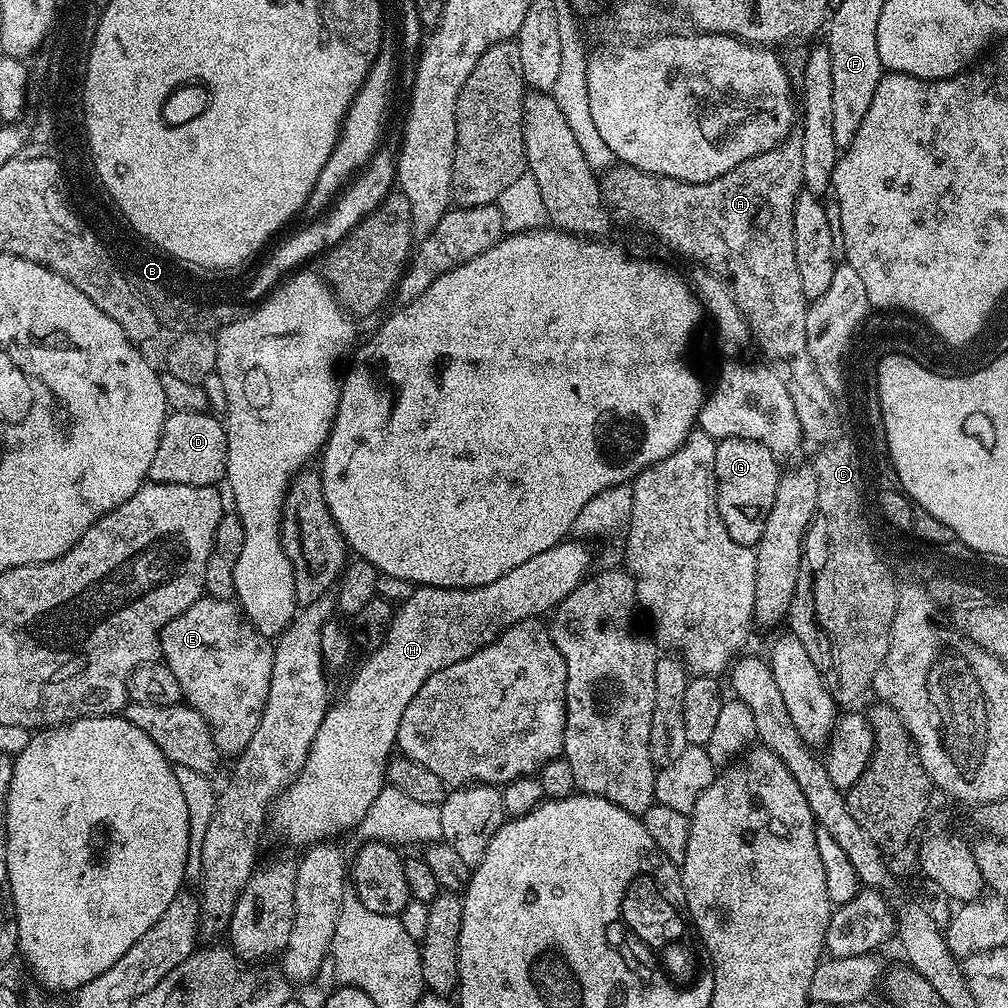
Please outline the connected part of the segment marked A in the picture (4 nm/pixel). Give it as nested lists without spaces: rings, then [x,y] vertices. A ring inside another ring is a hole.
[[[799,134],[789,135],[778,146],[766,150],[766,154],[758,154],[742,162],[734,166],[734,170],[726,170],[726,174],[722,174],[722,178],[714,178],[714,182],[682,182],[678,178],[655,176],[627,166],[612,166],[602,176],[604,202],[619,223],[621,220],[624,224],[637,224],[653,232],[678,255],[693,260],[700,264],[696,266],[727,281],[732,296],[748,320],[751,339],[764,355],[761,356],[763,363],[774,370],[782,386],[786,386],[805,437],[816,444],[828,436],[838,404],[837,397],[814,370],[806,338],[806,314],[810,302],[802,290],[802,278],[798,278],[794,246],[794,202],[803,188],[802,138]]]

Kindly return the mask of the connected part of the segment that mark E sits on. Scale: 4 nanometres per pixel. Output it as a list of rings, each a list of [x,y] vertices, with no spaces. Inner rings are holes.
[[[203,595],[178,618],[174,618],[160,631],[160,656],[163,663],[178,678],[181,697],[202,714],[210,726],[216,747],[225,757],[235,758],[254,738],[258,722],[262,722],[262,710],[266,710],[266,700],[270,694],[270,674],[274,670],[273,641],[262,635],[248,622],[239,603],[235,599],[223,600]]]

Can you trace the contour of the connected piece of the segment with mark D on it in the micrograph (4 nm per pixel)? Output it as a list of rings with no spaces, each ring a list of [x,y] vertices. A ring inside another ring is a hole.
[[[169,411],[164,418],[158,450],[150,461],[148,480],[153,484],[181,484],[182,486],[216,486],[224,480],[226,470],[225,425],[208,413]]]

